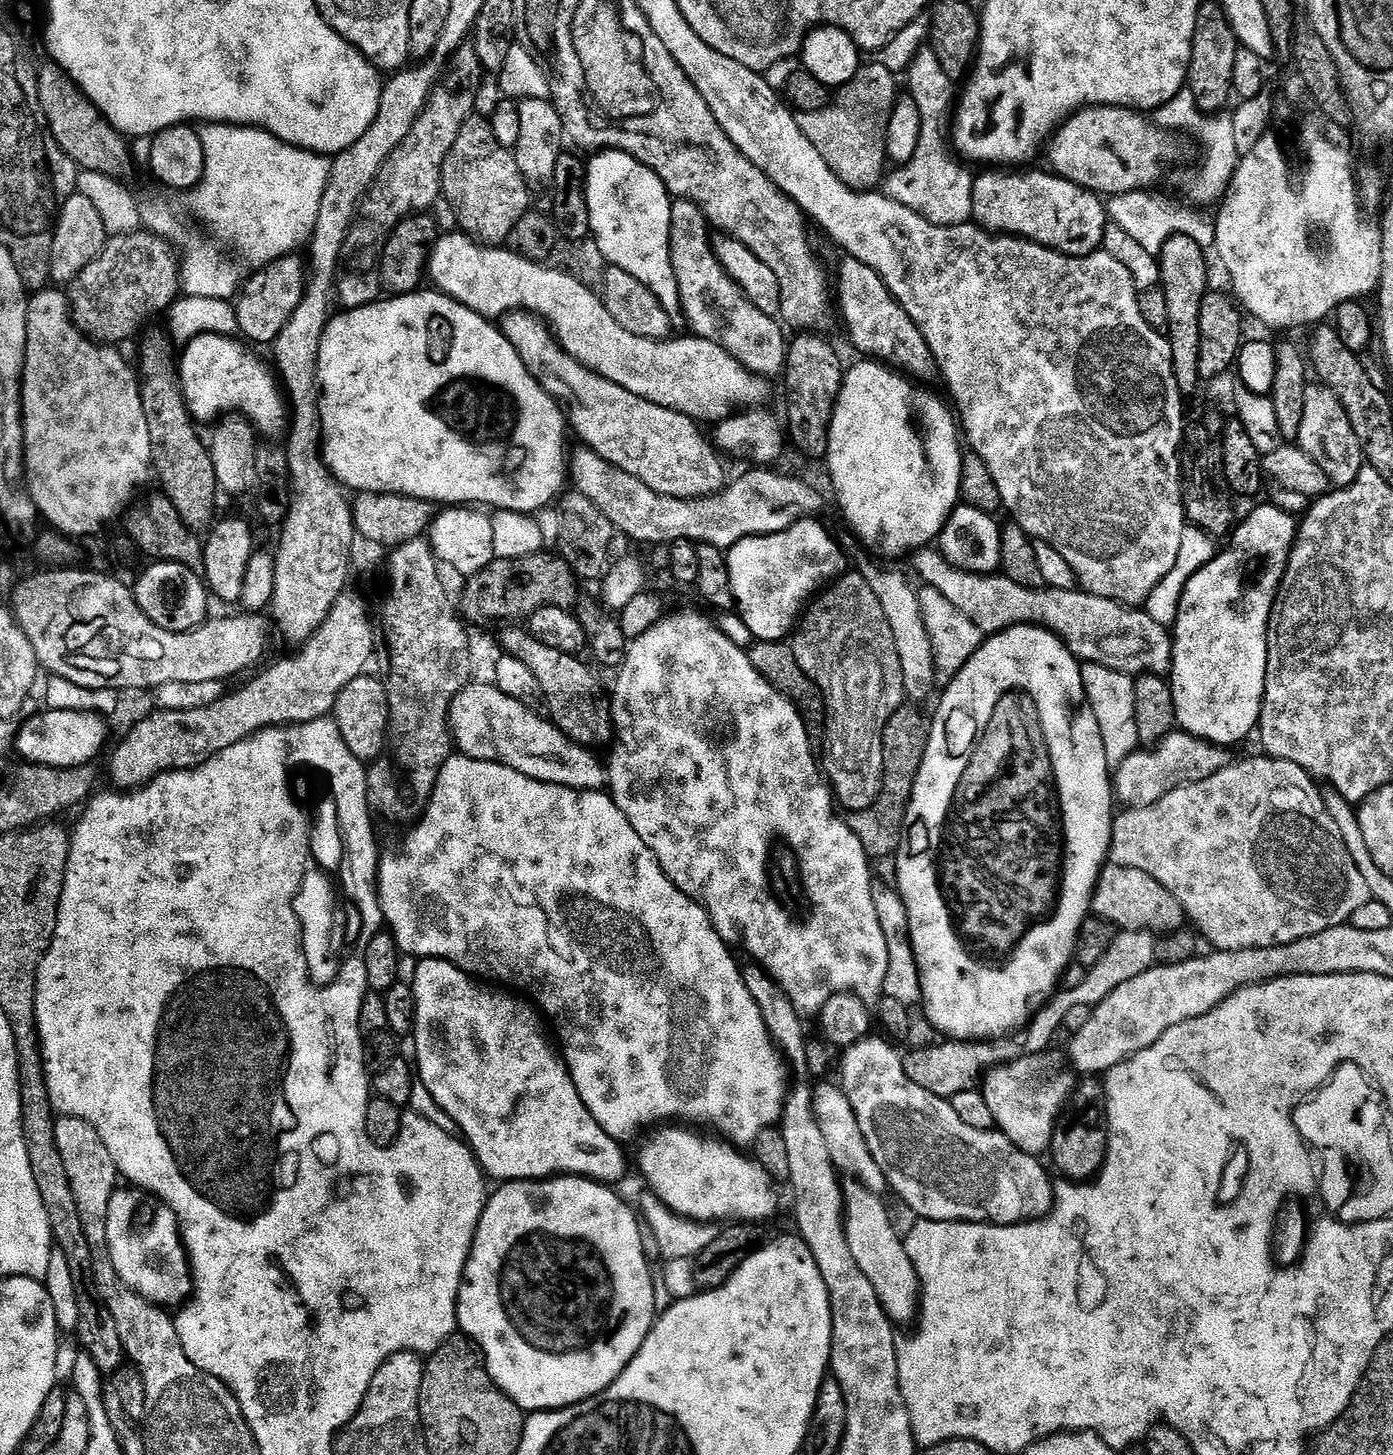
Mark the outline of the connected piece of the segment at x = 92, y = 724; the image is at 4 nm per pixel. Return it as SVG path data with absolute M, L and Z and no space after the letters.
M41 710L32 716L14 736L15 751L21 752L30 764L45 764L51 768L83 768L104 748L108 740L105 717L95 711Z

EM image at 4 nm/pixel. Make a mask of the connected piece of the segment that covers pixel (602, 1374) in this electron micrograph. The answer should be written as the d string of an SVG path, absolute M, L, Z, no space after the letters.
M553 1176L547 1180L509 1180L501 1183L497 1188L500 1189L498 1189L497 1192L493 1191L491 1195L489 1195L488 1203L484 1206L484 1213L478 1222L476 1237L472 1243L472 1253L468 1255L468 1265L464 1267L464 1279L460 1286L460 1293L456 1299L456 1323L459 1331L478 1349L479 1355L482 1357L482 1363L484 1367L488 1369L488 1375L491 1376L492 1381L496 1383L497 1388L499 1388L501 1392L506 1393L519 1408L523 1408L525 1413L551 1412L557 1408L568 1408L572 1404L580 1404L592 1396L597 1396L599 1392L604 1392L620 1377L622 1370L626 1370L626 1366L638 1354L642 1342L646 1342L652 1325L655 1324L658 1319L656 1288L652 1285L652 1272L648 1269L648 1263L650 1263L649 1257L645 1255L642 1242L640 1241L641 1225L638 1223L637 1213L631 1208L632 1213L631 1210L612 1193L615 1191L613 1191L611 1187L605 1186L595 1180L587 1180L585 1176Z

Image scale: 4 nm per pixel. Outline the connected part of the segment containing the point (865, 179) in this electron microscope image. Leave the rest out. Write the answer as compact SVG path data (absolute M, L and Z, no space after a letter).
M866 64L850 82L837 89L827 107L809 113L808 140L832 174L851 191L873 191L883 181L887 126L897 97L896 82L889 68Z

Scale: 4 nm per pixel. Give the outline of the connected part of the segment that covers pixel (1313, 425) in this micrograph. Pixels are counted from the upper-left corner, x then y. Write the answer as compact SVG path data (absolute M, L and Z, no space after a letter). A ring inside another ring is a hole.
M1308 386L1305 390L1298 447L1316 463L1325 481L1333 489L1345 488L1355 482L1361 468L1365 467L1364 451L1336 395L1323 386L1315 387Z

